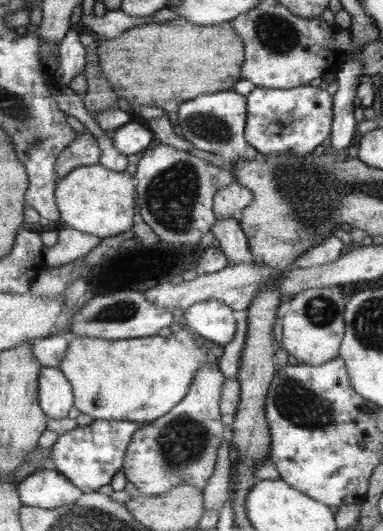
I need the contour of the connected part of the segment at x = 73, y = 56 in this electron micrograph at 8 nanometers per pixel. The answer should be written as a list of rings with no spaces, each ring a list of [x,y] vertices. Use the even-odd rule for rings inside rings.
[[[71,28],[58,44],[59,66],[54,78],[59,86],[69,86],[74,76],[84,72],[87,49],[79,41],[80,32]]]

